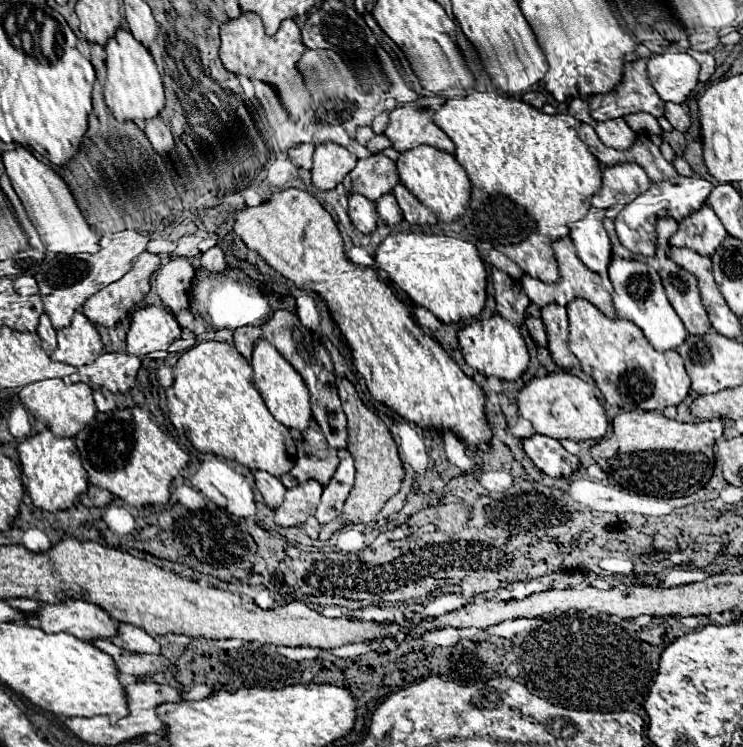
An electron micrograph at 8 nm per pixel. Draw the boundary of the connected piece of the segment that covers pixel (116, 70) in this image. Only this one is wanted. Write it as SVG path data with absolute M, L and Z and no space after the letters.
M119 28L115 36L105 44L105 52L107 52L105 58L107 82L103 86L103 94L113 116L119 122L125 120L135 122L135 120L147 120L157 116L165 106L165 94L163 94L161 74L149 50L141 42L137 42L129 30Z

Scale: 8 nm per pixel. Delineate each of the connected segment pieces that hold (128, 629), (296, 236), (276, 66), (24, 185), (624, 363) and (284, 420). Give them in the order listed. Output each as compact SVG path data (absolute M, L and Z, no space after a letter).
M119 624L119 634L111 638L111 642L119 648L139 652L139 654L161 654L159 642L133 624Z
M299 188L281 190L269 202L263 202L261 206L255 206L255 208L249 206L237 212L235 234L247 244L247 248L255 250L271 268L275 268L281 276L291 280L297 288L305 292L311 290L327 302L329 310L337 316L337 324L349 344L355 368L365 378L373 400L393 408L405 420L421 426L423 430L445 428L465 438L473 446L489 444L491 428L485 420L483 390L469 376L463 374L463 370L439 346L439 342L435 342L433 338L425 336L419 330L409 310L395 298L391 288L377 278L373 268L353 264L345 256L341 234L331 214L319 204L317 198L313 198L311 194Z
M243 12L239 18L221 24L219 34L221 34L219 58L229 72L247 76L249 80L261 80L273 86L293 120L297 120L299 116L305 114L305 110L311 108L311 94L307 92L303 84L303 76L297 70L297 62L307 48L301 40L299 26L293 20L283 20L275 36L267 36L259 14Z
M17 146L11 152L3 154L3 164L7 170L7 176L21 198L29 220L35 230L39 232L41 242L47 250L55 254L79 254L79 252L97 252L99 250L99 236L89 228L85 222L71 190L63 182L59 174L51 170L45 162L37 160L27 148Z
M583 298L567 304L567 316L569 348L579 358L583 372L597 382L609 404L623 408L623 402L629 400L641 410L663 410L683 402L689 392L689 376L675 350L657 352L639 326L623 318L611 320Z
M259 338L253 346L253 358L251 366L255 372L255 386L261 392L269 412L287 428L293 430L305 430L311 420L311 402L309 402L309 390L301 378L301 374L277 352L273 344Z

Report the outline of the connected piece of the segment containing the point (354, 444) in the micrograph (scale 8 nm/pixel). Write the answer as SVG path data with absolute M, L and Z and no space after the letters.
M341 378L337 388L339 388L341 402L343 402L343 412L347 416L347 430L349 430L347 450L351 452L351 456L355 460L355 484L351 488L351 494L345 502L343 512L333 522L321 526L319 540L323 540L323 542L329 540L331 534L335 534L339 528L343 528L347 524L359 524L359 522L375 520L375 516L381 512L385 502L399 492L401 482L405 478L403 462L399 460L399 454L397 454L397 444L395 444L389 428L385 426L385 422L381 418L377 418L363 404L355 386L347 378Z

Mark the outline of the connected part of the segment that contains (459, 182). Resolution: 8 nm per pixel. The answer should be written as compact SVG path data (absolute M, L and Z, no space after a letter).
M417 146L401 154L397 160L397 170L401 182L441 220L441 222L455 222L463 216L469 206L471 198L471 182L467 172L457 164L455 156L437 150L433 146Z

